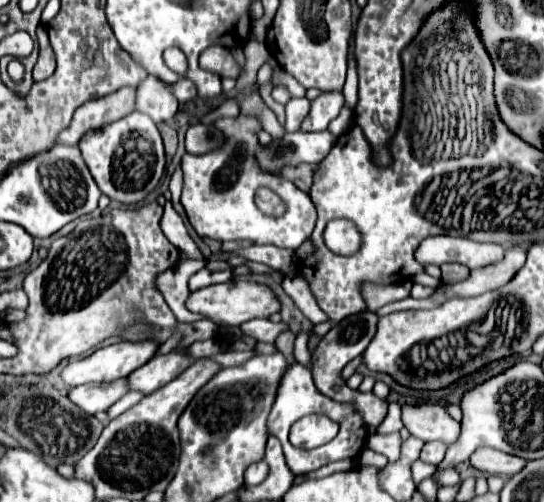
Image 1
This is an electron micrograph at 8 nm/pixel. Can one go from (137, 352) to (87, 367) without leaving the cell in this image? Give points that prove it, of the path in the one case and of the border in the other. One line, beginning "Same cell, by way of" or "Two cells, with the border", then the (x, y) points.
Same cell, by way of (133, 352)

